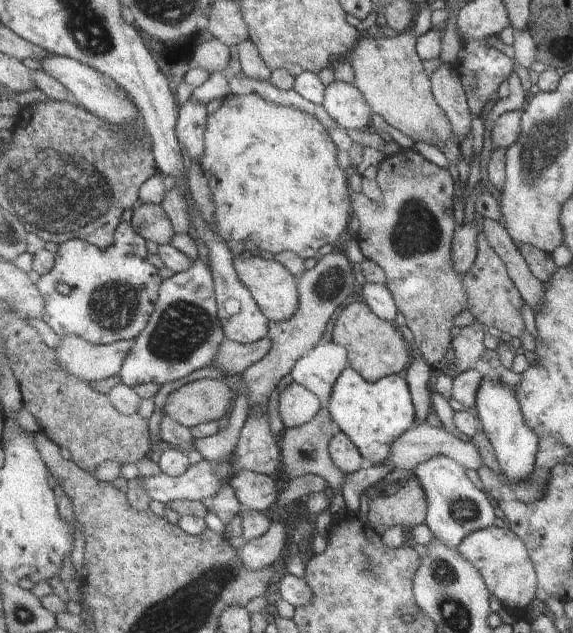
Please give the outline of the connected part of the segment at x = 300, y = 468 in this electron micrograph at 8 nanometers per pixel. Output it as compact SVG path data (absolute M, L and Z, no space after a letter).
M323 407L319 414L308 424L296 428L286 428L285 434L279 443L280 449L283 451L282 469L287 473L288 478L292 480L308 473L321 476L324 480L327 480L331 490L341 495L345 478L349 474L343 472L331 458L330 442L332 437L324 432L325 426L330 424L331 421L331 412L329 412L328 408Z

